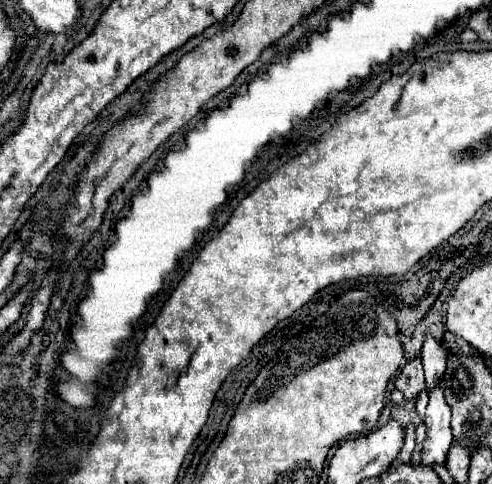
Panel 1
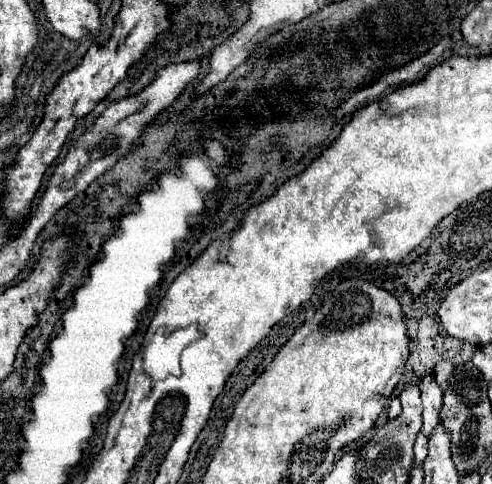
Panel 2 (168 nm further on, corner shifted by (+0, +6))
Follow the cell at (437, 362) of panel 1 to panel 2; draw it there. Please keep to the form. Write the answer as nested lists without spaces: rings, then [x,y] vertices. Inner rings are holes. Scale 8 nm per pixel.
[[[427,374],[421,378],[423,390],[421,390],[421,398],[423,398],[423,428],[421,432],[431,438],[433,428],[439,424],[439,410],[443,404],[443,390],[437,386],[433,374]]]

